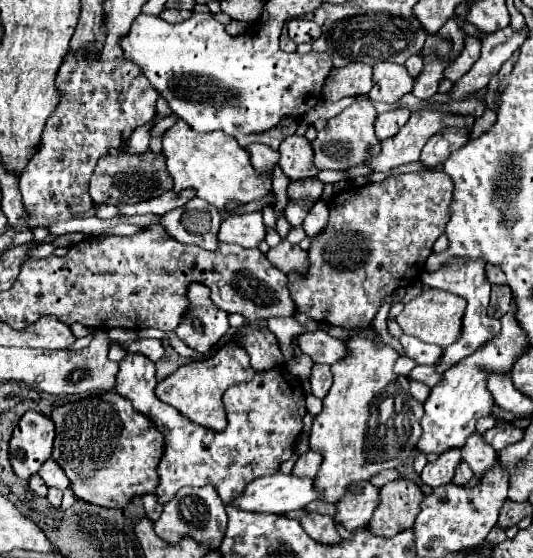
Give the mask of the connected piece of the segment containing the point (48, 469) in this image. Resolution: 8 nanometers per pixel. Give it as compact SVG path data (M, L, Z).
M52 458L42 464L42 468L38 470L38 474L44 478L46 486L56 486L56 488L60 488L60 490L64 490L64 488L70 486L70 480L66 478L64 470L62 470Z

